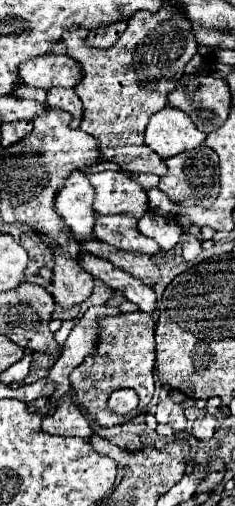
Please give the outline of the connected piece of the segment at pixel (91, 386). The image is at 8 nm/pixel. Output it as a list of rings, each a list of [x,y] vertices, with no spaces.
[[[136,310],[132,314],[100,318],[96,350],[72,372],[70,378],[72,388],[76,390],[78,406],[82,406],[88,414],[98,418],[98,414],[102,414],[102,410],[108,408],[108,392],[102,392],[100,388],[124,388],[124,376],[152,376],[154,360],[154,322],[150,314]]]

